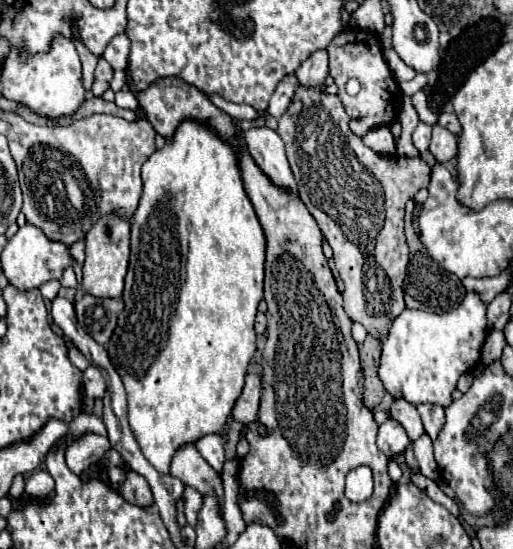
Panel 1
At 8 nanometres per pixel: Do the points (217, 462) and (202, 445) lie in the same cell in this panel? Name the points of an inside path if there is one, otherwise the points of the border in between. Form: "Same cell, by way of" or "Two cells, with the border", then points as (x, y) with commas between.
Same cell, by way of (208, 454)

